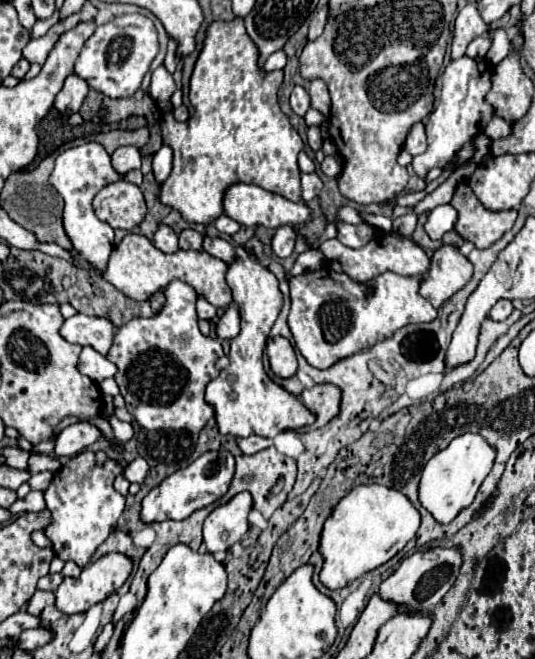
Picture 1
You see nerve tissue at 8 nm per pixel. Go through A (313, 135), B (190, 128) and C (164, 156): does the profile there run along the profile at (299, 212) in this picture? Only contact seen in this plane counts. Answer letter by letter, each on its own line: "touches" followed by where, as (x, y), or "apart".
A: apart
B: touches (257, 186)
C: apart

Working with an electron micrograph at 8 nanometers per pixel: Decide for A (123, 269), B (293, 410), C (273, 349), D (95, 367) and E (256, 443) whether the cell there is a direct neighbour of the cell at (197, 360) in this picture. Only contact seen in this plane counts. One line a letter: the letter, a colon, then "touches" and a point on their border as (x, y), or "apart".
A: touches (185, 282)
B: touches (205, 397)
C: apart
D: touches (115, 365)
E: apart

